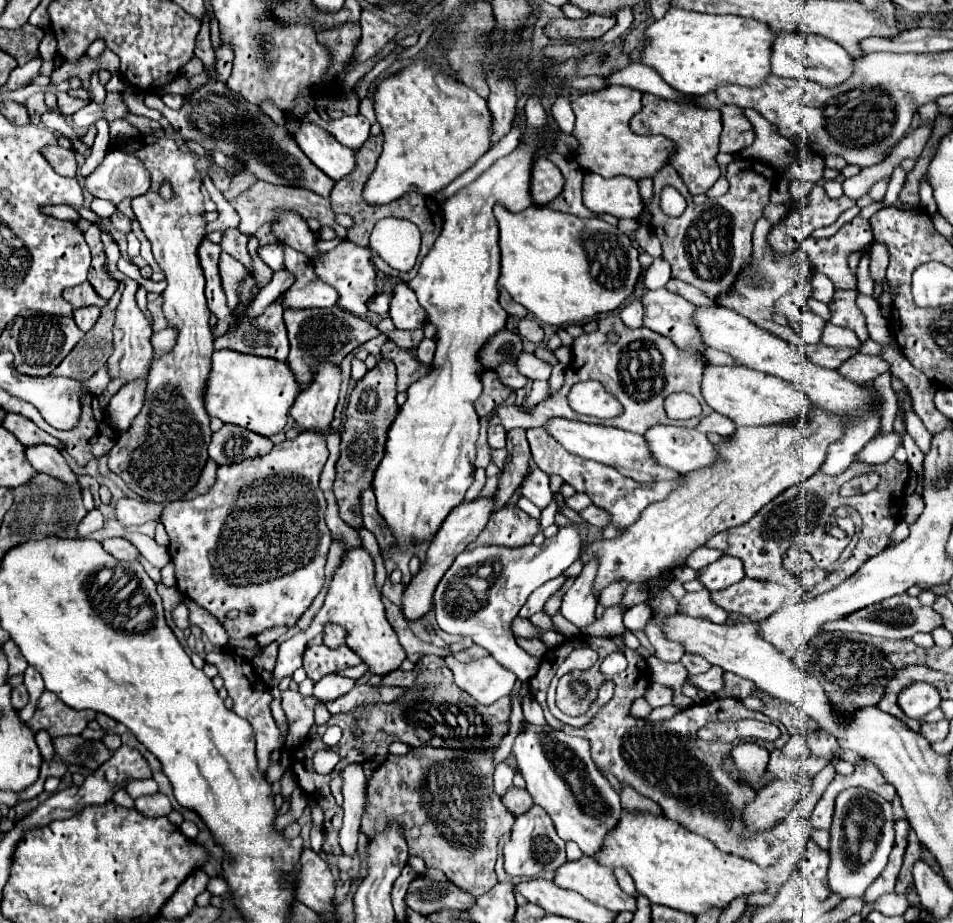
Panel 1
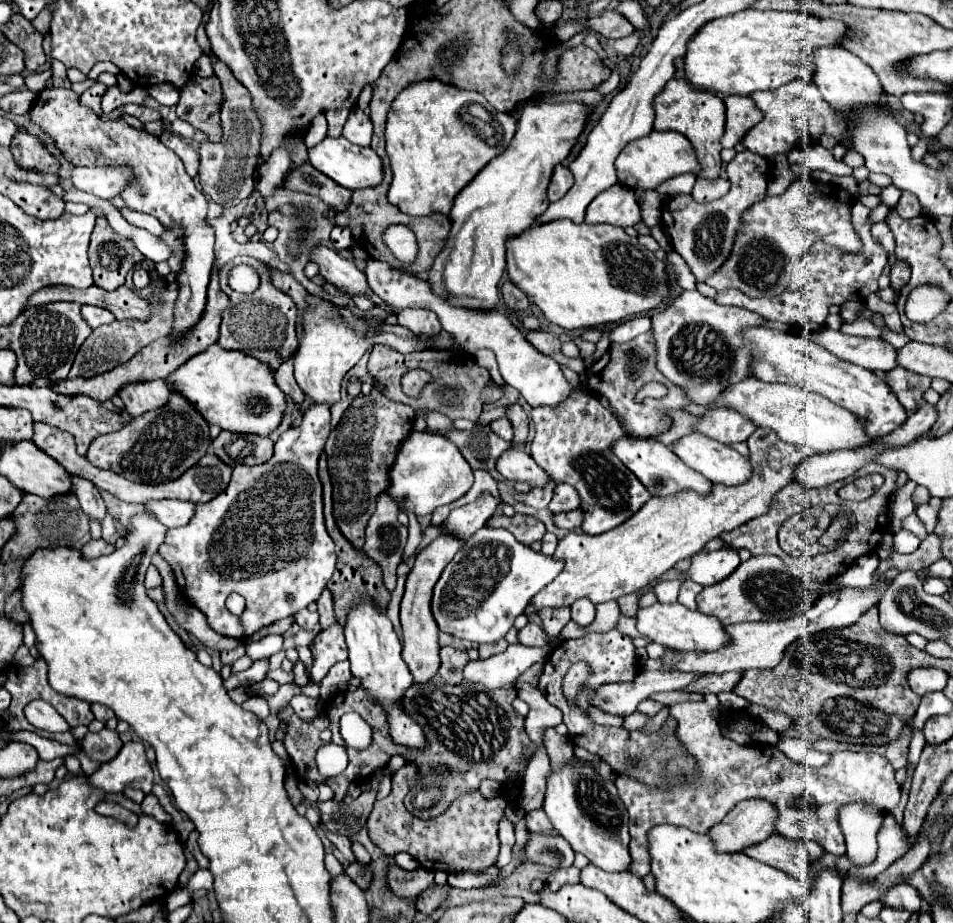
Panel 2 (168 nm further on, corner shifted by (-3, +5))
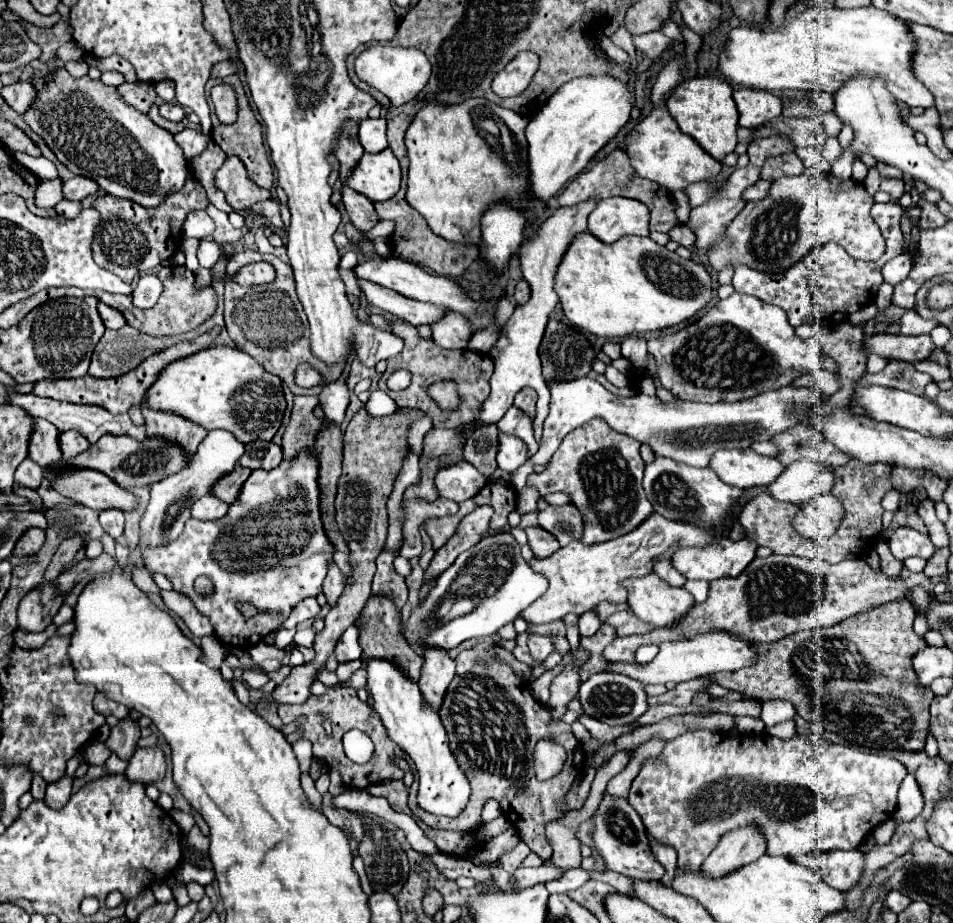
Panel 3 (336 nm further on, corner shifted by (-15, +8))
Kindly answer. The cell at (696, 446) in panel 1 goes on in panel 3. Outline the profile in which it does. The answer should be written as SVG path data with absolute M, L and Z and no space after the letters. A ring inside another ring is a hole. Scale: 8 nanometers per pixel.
M752 448L718 450L710 460L710 468L722 482L742 490L766 486L784 472L784 464L778 458L760 456Z

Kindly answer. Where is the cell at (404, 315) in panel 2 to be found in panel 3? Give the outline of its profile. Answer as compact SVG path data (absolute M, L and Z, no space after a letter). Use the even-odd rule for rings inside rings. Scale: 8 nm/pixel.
M448 312L440 322L432 324L434 342L448 350L468 350L468 342L472 338L472 324L464 320L460 312Z

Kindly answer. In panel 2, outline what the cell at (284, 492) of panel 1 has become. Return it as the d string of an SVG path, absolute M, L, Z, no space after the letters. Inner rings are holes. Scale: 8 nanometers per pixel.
M310 405L302 423L280 435L274 443L274 455L266 463L256 467L244 463L234 465L230 485L222 495L208 503L196 503L196 515L186 525L166 531L160 555L170 563L182 595L208 617L208 625L220 635L246 639L260 627L306 609L326 589L336 567L334 543L324 525L322 483L318 477L318 457L324 451L328 435L330 407ZM230 593L240 593L246 599L246 609L240 617L226 609L226 597Z

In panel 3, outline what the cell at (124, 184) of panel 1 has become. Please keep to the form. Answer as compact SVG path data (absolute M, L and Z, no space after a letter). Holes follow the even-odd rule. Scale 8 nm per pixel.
M74 176L66 182L62 182L62 196L66 200L82 200L90 194L98 194L98 186L94 180L88 180L84 176Z

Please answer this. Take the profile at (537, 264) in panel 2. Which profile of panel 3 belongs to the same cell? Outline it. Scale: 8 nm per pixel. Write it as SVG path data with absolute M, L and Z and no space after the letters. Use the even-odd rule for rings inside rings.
M584 232L576 236L568 252L564 254L556 274L554 290L560 296L560 304L566 318L576 328L596 336L626 338L626 336L648 336L656 330L674 328L690 320L692 316L696 316L700 310L708 306L714 286L710 272L702 264L694 260L684 260L676 252L670 252L666 246L660 246L650 238L624 236L614 244L604 244L596 240L590 232Z

